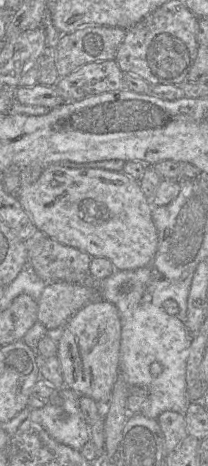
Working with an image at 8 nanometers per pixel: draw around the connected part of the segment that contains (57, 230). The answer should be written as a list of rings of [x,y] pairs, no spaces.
[[[52,164],[43,168],[38,180],[26,187],[19,187],[16,197],[22,208],[29,214],[35,228],[42,231],[48,238],[55,240],[66,246],[76,248],[90,255],[91,257],[107,258],[116,270],[133,270],[146,266],[153,259],[158,243],[158,235],[152,220],[152,204],[143,194],[138,180],[134,180],[121,172],[114,172],[105,169],[70,169],[60,164]]]

